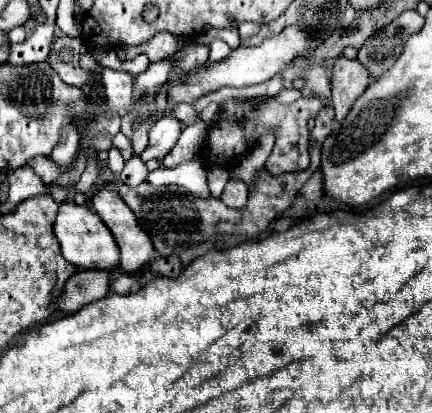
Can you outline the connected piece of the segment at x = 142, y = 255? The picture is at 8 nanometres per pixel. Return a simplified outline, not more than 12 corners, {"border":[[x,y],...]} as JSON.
{"border":[[94,192],[92,206],[120,246],[120,266],[136,274],[156,248],[118,192]]}

